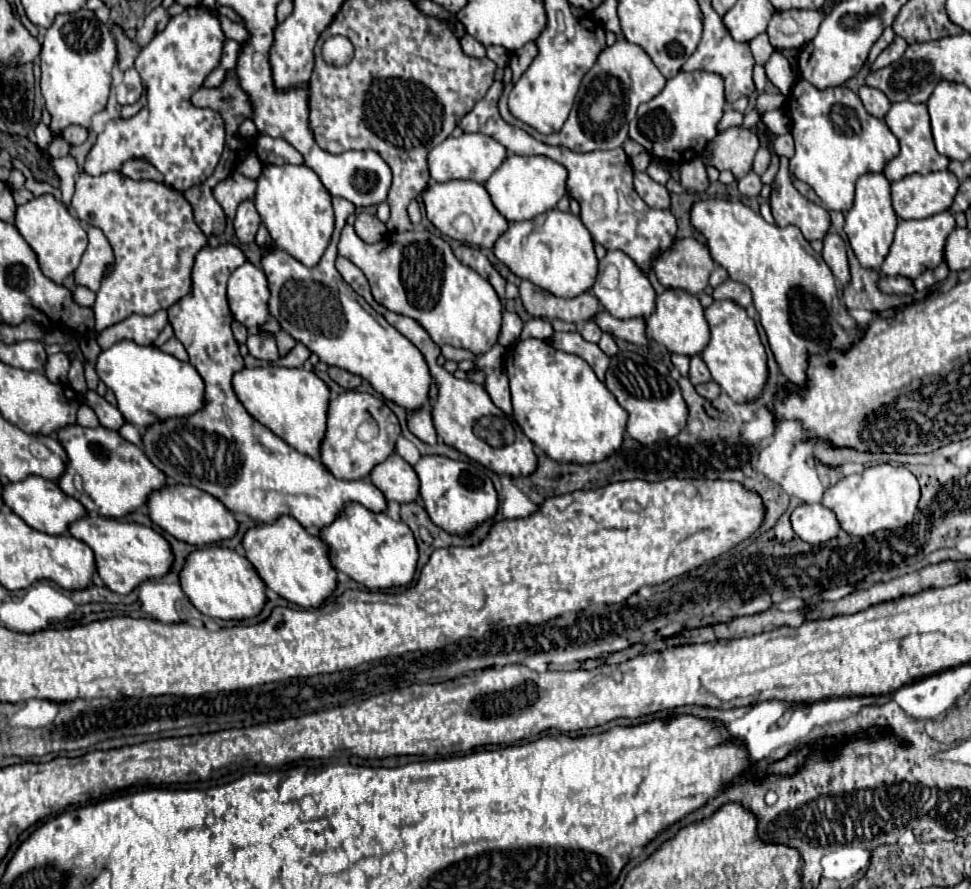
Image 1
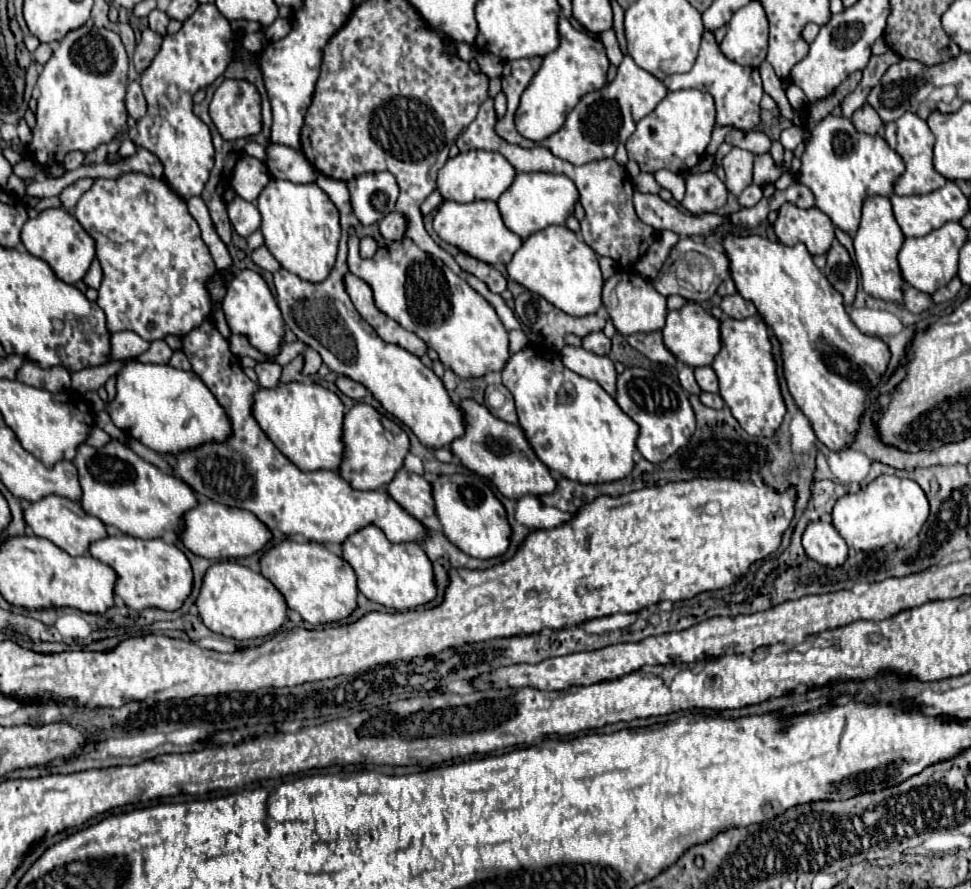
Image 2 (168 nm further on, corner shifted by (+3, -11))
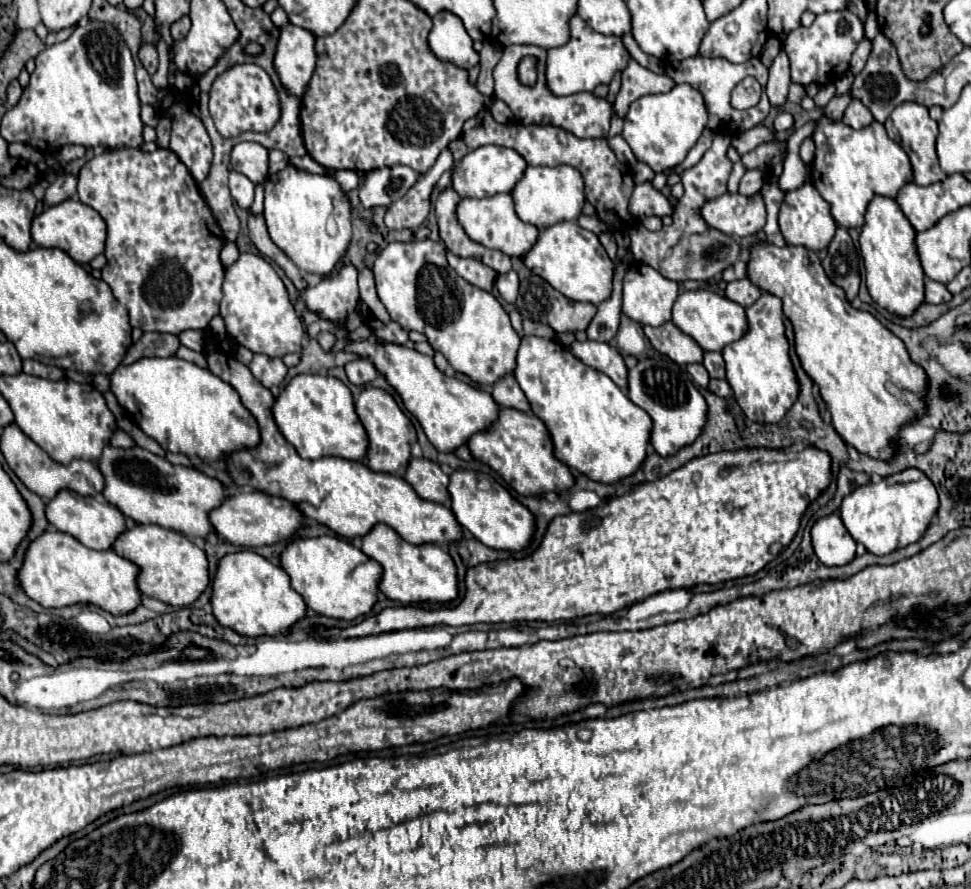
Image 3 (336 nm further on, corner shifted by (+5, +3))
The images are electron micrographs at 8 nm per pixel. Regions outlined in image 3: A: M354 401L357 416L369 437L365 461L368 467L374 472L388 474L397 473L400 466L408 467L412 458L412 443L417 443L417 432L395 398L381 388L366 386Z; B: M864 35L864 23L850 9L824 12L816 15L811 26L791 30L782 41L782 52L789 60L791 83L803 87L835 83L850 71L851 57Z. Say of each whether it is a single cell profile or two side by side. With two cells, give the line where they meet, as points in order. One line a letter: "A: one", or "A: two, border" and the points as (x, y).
A: one
B: one

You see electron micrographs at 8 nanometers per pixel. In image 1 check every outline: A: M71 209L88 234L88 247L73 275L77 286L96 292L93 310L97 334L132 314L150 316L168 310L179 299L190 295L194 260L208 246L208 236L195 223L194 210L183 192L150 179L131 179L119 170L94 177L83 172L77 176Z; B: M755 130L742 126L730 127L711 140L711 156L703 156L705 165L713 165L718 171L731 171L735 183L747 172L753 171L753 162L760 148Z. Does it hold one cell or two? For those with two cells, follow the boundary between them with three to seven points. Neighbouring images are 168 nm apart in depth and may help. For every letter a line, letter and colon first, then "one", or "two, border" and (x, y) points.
A: two, border (86, 228), (95, 226), (109, 242), (112, 252), (112, 259), (104, 268), (97, 292)
B: one

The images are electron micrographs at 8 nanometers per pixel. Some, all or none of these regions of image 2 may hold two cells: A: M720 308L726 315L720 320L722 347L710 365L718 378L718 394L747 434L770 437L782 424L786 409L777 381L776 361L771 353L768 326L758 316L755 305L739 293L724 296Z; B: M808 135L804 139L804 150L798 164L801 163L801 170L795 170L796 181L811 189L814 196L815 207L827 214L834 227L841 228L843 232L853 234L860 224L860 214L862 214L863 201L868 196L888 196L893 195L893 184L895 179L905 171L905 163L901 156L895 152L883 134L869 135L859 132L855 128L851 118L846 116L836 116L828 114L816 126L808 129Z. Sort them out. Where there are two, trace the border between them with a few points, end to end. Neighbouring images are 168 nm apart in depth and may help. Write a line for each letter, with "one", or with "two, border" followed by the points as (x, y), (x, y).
A: two, border (757, 314), (755, 313), (740, 319), (725, 316)
B: one

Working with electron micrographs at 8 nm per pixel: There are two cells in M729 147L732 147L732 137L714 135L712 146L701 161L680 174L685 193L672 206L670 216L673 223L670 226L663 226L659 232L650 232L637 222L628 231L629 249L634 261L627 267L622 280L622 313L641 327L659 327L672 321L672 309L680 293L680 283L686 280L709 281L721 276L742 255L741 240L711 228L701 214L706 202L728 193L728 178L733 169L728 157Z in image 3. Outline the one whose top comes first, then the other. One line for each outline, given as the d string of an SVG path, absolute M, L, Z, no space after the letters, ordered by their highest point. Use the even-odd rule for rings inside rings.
M714 135L712 146L705 152L697 165L685 170L680 178L685 189L683 197L673 205L670 214L672 224L663 226L659 232L647 230L641 222L628 231L631 254L635 262L642 262L655 268L664 278L682 283L686 280L709 281L736 264L742 255L740 239L711 228L701 214L701 208L710 199L728 193L728 178L733 169L728 150L732 147L732 137Z
M633 261L627 267L623 285L622 313L641 327L645 325L659 327L672 321L672 309L676 304L680 291L680 283L664 278L655 268L642 262Z

